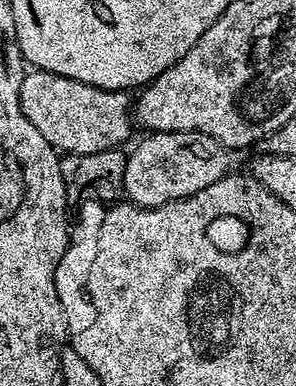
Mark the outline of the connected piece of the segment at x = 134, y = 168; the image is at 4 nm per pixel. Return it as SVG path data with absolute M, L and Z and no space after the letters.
M202 132L150 133L127 154L124 171L125 198L142 208L191 197L227 176L229 150Z

